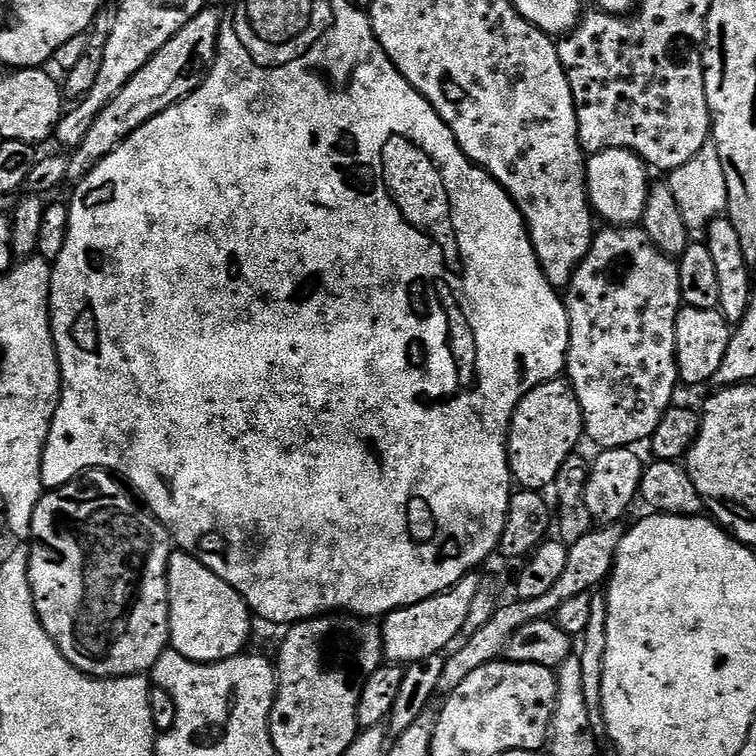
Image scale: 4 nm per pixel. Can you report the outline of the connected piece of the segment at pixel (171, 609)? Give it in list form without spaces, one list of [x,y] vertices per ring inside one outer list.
[[[173,551],[168,560],[168,638],[171,651],[192,660],[211,662],[239,656],[245,651],[244,643],[252,632],[253,613],[235,590],[218,574],[214,574],[193,553]]]

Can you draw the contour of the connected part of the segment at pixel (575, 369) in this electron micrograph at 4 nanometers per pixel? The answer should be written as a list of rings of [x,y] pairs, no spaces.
[[[608,226],[605,232],[597,231],[592,237],[592,245],[586,258],[576,267],[566,289],[566,307],[568,310],[568,363],[566,379],[578,398],[578,406],[584,419],[584,436],[592,439],[597,449],[630,448],[651,441],[658,422],[662,420],[668,408],[673,407],[676,396],[676,384],[681,383],[680,371],[676,365],[676,319],[682,307],[680,287],[678,286],[678,264],[673,257],[667,256],[650,240],[640,226]]]

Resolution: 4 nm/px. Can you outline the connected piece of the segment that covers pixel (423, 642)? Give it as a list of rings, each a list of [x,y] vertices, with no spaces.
[[[469,574],[446,592],[414,602],[409,608],[396,608],[387,613],[382,620],[385,657],[391,663],[407,666],[415,660],[441,655],[445,651],[443,648],[451,649],[461,639],[466,618],[470,616],[470,606],[474,606],[474,598],[478,598],[481,583],[481,577]]]

